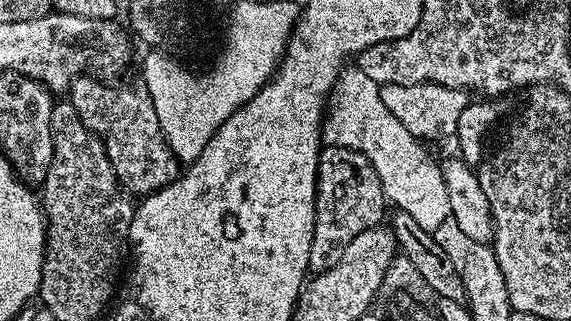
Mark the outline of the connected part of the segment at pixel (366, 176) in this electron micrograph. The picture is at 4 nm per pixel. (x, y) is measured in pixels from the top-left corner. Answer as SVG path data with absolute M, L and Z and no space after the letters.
M326 145L317 161L317 207L311 240L310 271L328 269L340 258L347 244L365 229L376 227L385 214L383 184L367 156L352 146Z

